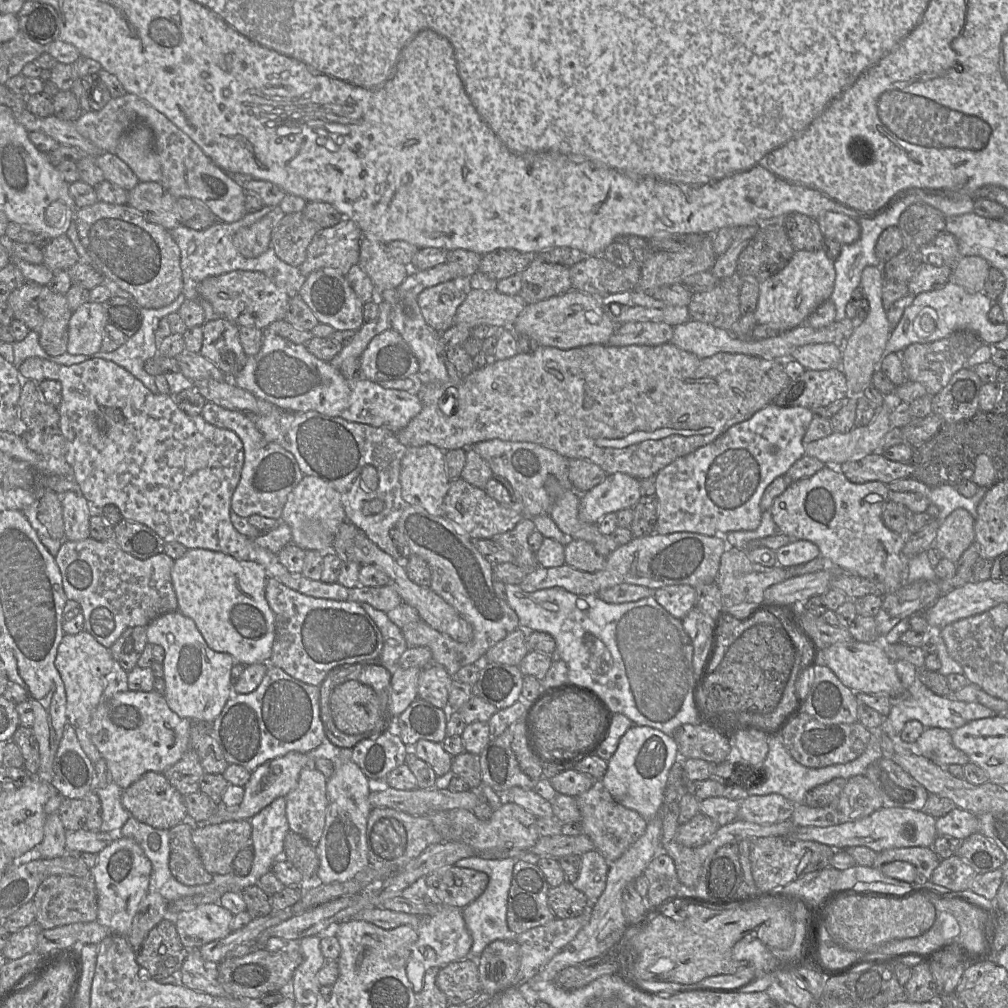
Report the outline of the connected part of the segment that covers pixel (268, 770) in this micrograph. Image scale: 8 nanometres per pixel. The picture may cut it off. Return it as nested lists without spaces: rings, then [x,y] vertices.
[[[289,752],[284,756],[274,758],[266,763],[260,765],[256,768],[250,775],[250,779],[247,784],[244,786],[245,793],[242,802],[234,807],[225,807],[223,805],[219,805],[215,813],[210,816],[207,821],[204,823],[193,823],[196,824],[220,824],[227,821],[240,821],[240,820],[250,820],[253,816],[259,813],[261,810],[266,808],[269,804],[271,804],[274,800],[279,797],[285,797],[288,793],[293,790],[299,779],[300,772],[303,768],[315,768],[315,758],[308,753],[300,753],[300,752]]]

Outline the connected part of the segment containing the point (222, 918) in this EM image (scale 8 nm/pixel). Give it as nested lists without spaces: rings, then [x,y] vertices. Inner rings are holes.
[[[219,902],[207,903],[177,913],[174,923],[182,944],[187,949],[199,949],[229,935],[234,916]]]

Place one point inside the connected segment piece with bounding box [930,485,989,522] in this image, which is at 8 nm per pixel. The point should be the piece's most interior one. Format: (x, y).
(946, 498)

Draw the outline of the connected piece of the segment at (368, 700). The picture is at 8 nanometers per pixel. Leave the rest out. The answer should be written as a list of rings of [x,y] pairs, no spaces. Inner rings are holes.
[[[358,680],[337,686],[330,696],[330,711],[343,733],[368,733],[383,725],[382,705],[374,689]]]

